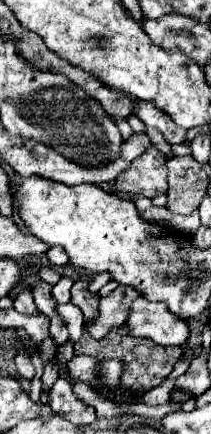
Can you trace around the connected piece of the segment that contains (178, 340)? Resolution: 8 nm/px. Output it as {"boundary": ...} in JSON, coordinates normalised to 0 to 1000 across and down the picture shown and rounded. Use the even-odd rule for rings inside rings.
{"boundary":[[[687,687],[621,700],[602,751],[630,774],[706,779],[763,797],[867,797],[905,774],[896,742],[801,719],[782,696],[716,696]]]}

